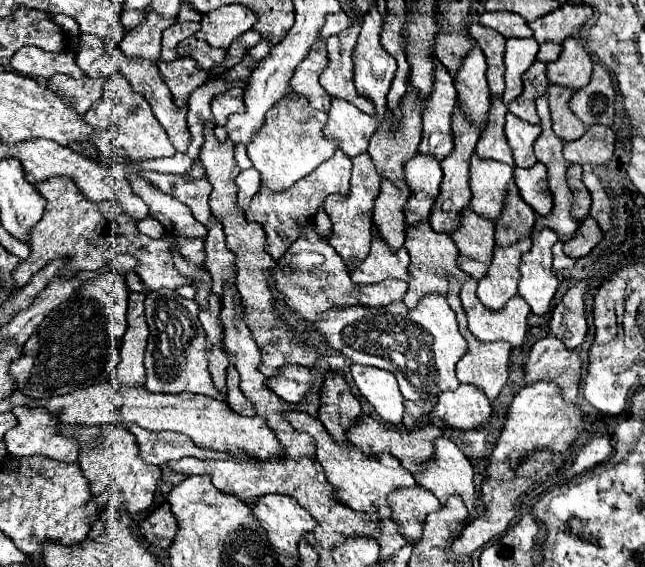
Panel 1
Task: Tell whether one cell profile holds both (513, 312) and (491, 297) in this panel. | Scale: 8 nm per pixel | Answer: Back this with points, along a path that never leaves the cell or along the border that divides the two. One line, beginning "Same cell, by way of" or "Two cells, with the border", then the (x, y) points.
Two cells, with the border (476, 281), (478, 299), (489, 312), (500, 312), (508, 304), (508, 301), (516, 298), (518, 294)

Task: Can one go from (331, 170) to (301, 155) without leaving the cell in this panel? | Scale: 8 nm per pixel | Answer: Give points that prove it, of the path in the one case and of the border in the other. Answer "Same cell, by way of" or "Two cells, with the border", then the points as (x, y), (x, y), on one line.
Two cells, with the border (262, 185), (267, 186), (273, 192), (285, 191), (292, 187), (296, 181), (303, 179), (322, 163), (331, 159), (339, 148)

